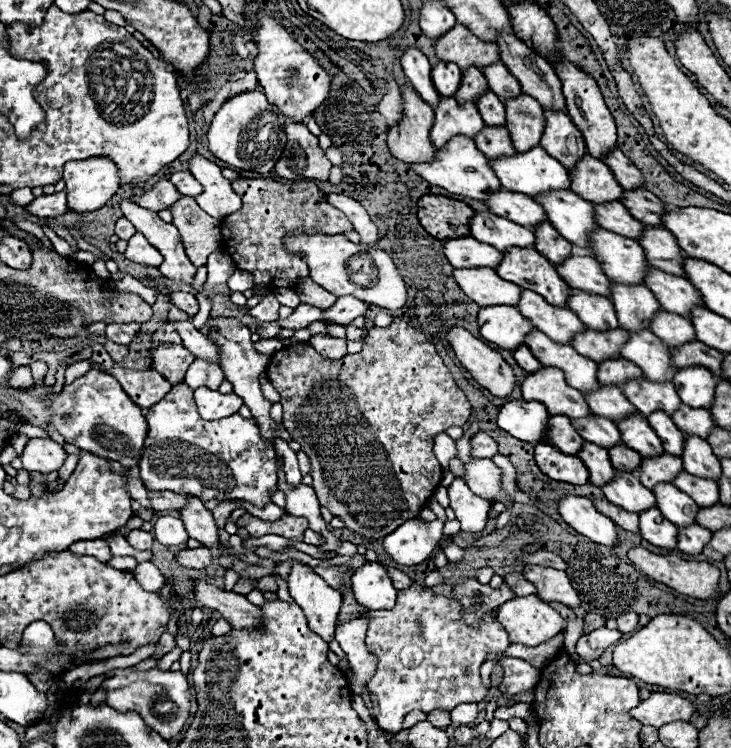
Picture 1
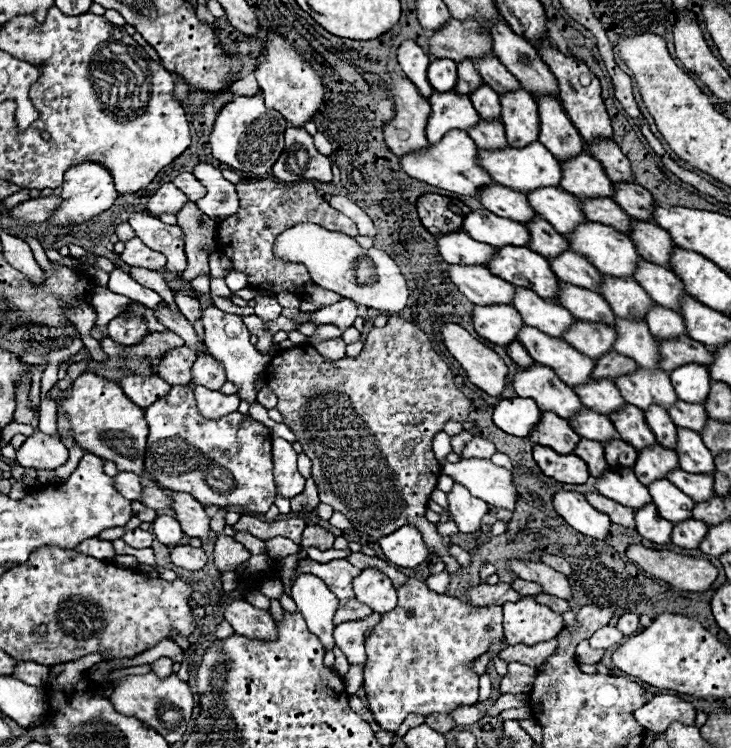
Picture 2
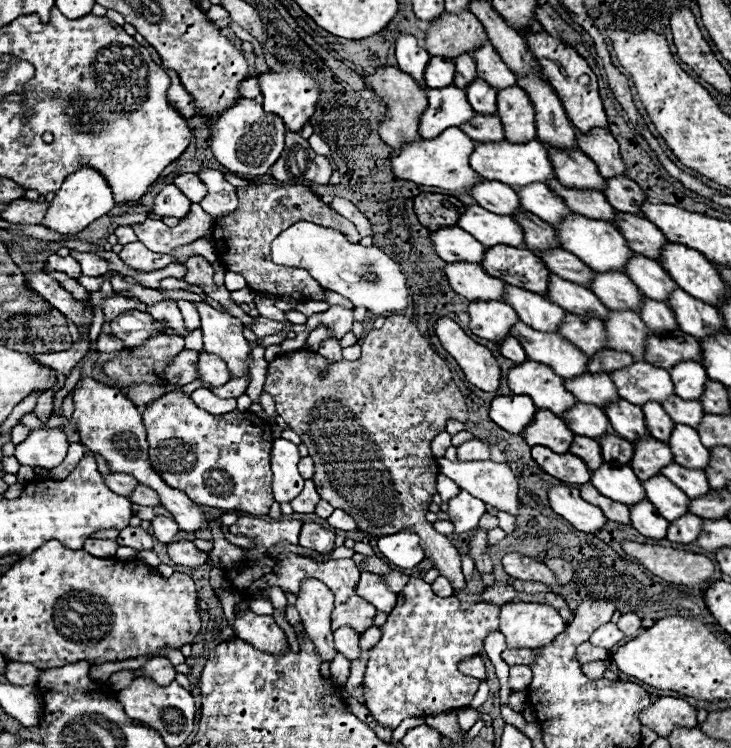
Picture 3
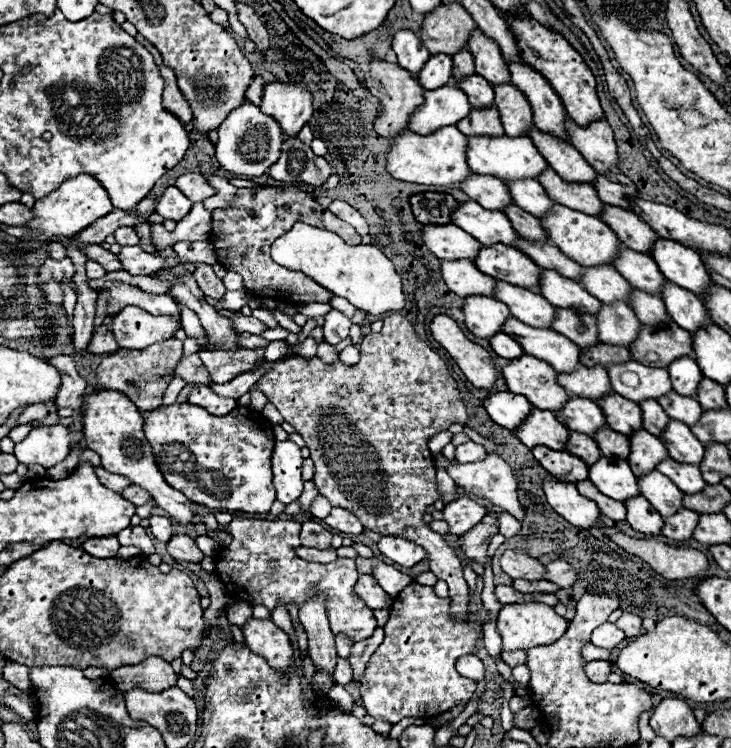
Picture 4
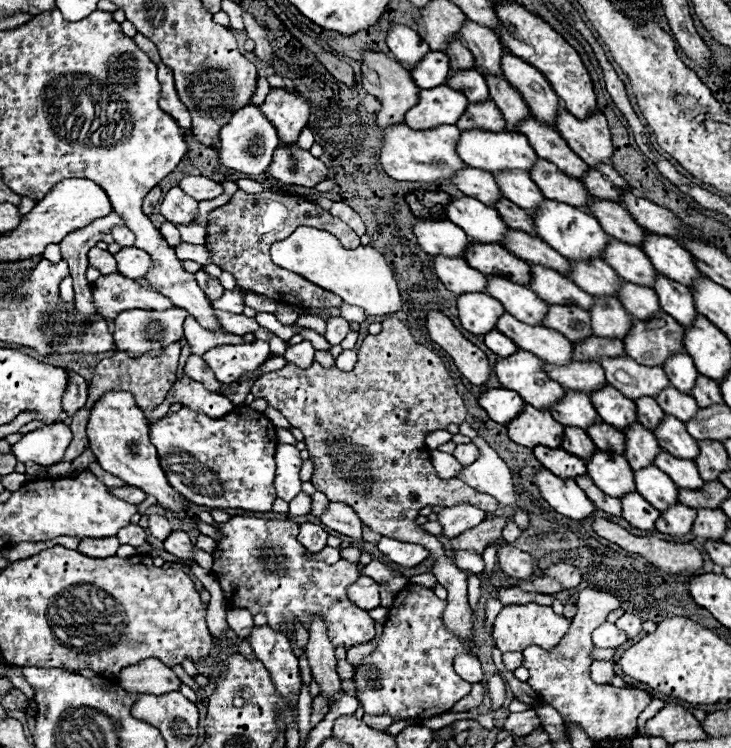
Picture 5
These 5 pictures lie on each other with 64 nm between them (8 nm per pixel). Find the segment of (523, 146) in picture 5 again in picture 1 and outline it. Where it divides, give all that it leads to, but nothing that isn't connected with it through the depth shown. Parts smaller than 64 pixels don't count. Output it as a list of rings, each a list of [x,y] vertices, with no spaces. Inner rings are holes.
[[[534,146],[528,152],[516,152],[512,156],[500,156],[496,160],[490,160],[488,164],[496,172],[502,188],[512,192],[522,192],[528,196],[536,196],[548,190],[568,190],[570,184],[568,170],[556,158],[548,156],[542,146]]]

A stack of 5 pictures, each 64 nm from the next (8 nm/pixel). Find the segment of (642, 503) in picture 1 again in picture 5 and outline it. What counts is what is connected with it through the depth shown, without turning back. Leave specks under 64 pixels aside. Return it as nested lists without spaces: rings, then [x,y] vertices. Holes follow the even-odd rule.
[[[596,450],[588,460],[588,476],[594,480],[594,484],[614,498],[624,496],[626,492],[634,492],[632,474],[634,470],[628,466],[628,460],[622,454],[602,452]]]

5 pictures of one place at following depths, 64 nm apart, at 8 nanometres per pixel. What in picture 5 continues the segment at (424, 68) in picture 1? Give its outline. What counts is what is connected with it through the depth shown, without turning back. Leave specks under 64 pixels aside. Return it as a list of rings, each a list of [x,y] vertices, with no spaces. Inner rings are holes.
[[[404,24],[390,26],[386,44],[396,54],[398,62],[408,68],[414,66],[416,62],[420,62],[420,58],[424,58],[424,54],[430,52],[428,44],[418,36],[418,32],[414,32],[412,28],[408,28]]]

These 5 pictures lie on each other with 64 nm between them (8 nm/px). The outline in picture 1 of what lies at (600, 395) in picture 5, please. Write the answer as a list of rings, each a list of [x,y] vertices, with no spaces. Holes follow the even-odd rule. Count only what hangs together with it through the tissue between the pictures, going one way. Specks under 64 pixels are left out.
[[[634,412],[632,416],[622,418],[616,424],[618,424],[618,430],[620,430],[622,442],[628,448],[642,454],[644,458],[650,458],[650,456],[664,452],[664,448],[660,446],[660,438],[656,438],[654,430],[648,426],[646,418],[640,412]]]

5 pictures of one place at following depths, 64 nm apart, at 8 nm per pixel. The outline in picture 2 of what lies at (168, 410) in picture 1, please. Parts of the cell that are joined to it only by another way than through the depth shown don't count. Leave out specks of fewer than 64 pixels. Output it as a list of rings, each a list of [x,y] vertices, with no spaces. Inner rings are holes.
[[[172,386],[164,398],[144,410],[144,416],[150,428],[144,458],[146,472],[160,486],[188,492],[204,506],[242,506],[254,514],[266,514],[274,504],[272,434],[264,424],[240,412],[232,412],[220,420],[204,418],[196,408],[190,386]]]

